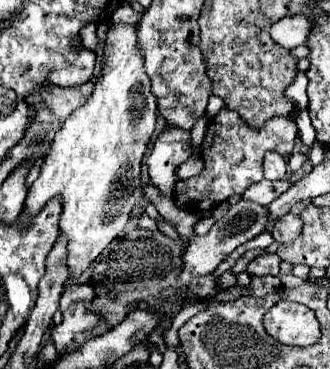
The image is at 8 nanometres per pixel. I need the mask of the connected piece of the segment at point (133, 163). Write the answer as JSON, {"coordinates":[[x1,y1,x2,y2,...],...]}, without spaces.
{"coordinates":[[116,24,110,28,106,46,106,64,102,68,102,76,94,84,92,96,76,108,60,126,56,132,56,138,52,142,50,154,44,158,40,166,40,176,30,186,24,212,22,212,22,224,28,226,38,210,52,198,62,196,64,198,64,210,60,216,60,232,68,236,68,268,70,276,80,274,86,270,86,266,100,256,100,252,122,234,128,216,132,208,140,202,144,196,142,184,140,184,140,162,148,148,148,142,154,132,156,116,158,116,158,104,154,98,154,92,150,88,150,78,144,70,144,54,138,50,138,24]]}

